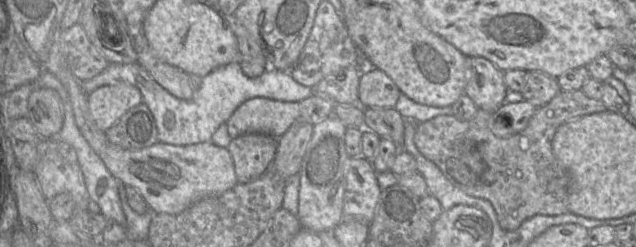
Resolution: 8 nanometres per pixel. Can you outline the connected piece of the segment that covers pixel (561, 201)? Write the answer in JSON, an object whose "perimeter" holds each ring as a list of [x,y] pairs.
{"perimeter":[[[582,90],[560,91],[549,103],[537,108],[521,132],[509,138],[495,136],[489,127],[493,112],[478,109],[469,120],[459,120],[451,114],[416,123],[414,143],[454,187],[467,195],[488,200],[501,228],[514,231],[535,215],[569,213],[569,179],[553,153],[554,135],[566,122],[605,110],[601,100],[589,98]]]}

